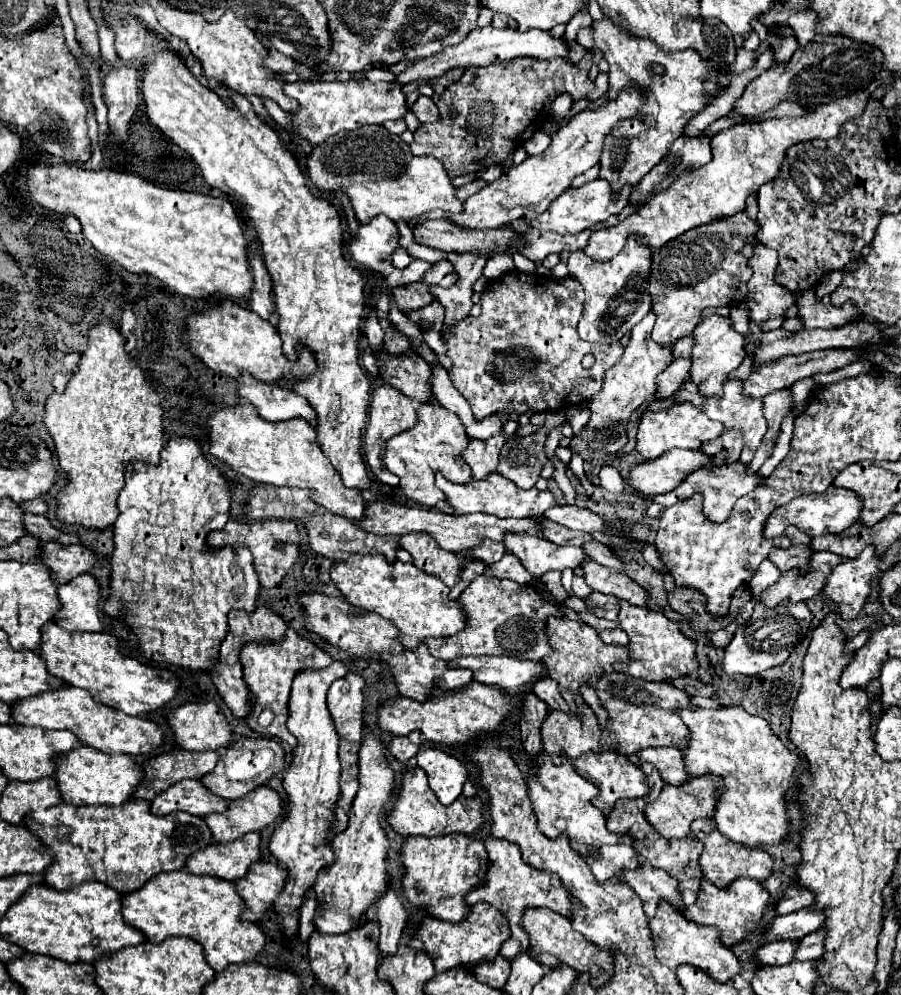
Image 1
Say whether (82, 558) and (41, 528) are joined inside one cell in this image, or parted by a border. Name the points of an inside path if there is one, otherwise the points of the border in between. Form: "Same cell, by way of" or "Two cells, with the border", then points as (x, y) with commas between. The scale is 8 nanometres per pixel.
Two cells, with the border (42, 542), (56, 541), (62, 544), (62, 546), (79, 544)

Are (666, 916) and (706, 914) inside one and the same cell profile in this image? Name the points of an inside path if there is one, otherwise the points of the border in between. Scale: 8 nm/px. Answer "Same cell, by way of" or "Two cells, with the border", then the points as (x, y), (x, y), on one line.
Two cells, with the border (684, 912), (687, 919), (695, 921), (699, 925), (713, 926), (720, 929), (721, 941), (731, 948)

